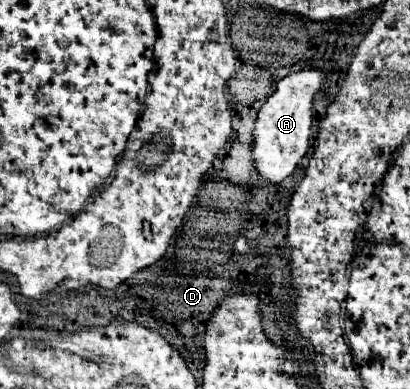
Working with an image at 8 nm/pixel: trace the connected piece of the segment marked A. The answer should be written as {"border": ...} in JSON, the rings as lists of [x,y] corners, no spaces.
{"border":[[[304,68],[288,74],[276,86],[276,92],[258,110],[254,128],[254,162],[266,182],[278,184],[294,172],[300,158],[308,150],[312,128],[312,104],[322,88],[328,84],[328,74],[320,68]]]}

